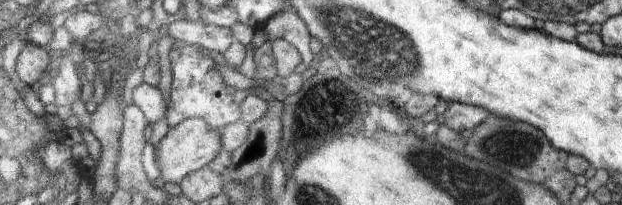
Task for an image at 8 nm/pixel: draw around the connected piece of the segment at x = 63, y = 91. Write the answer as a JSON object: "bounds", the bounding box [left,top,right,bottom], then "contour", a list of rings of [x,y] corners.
{"bounds":[54,52,83,108],"contour":[[[65,52],[54,66],[59,68],[59,74],[54,79],[58,94],[58,105],[68,105],[72,108],[75,103],[81,103],[83,84],[74,59]]]}

